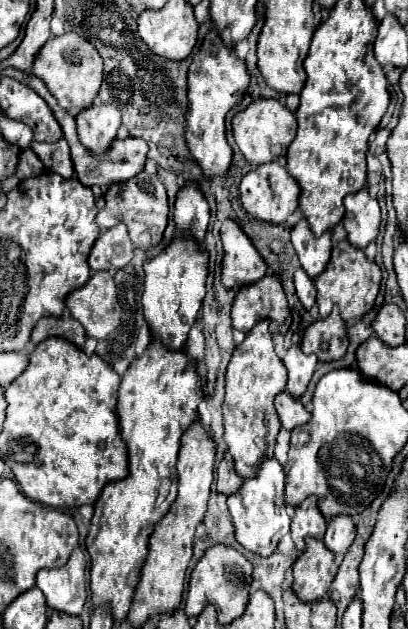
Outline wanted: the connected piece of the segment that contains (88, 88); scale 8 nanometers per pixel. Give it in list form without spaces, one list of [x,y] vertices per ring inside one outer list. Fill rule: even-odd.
[[[67,32],[62,36],[51,36],[50,40],[40,48],[38,56],[34,58],[32,72],[48,86],[48,90],[58,100],[58,104],[72,114],[92,104],[94,96],[100,90],[102,76],[104,76],[102,58],[98,50],[75,32]]]

